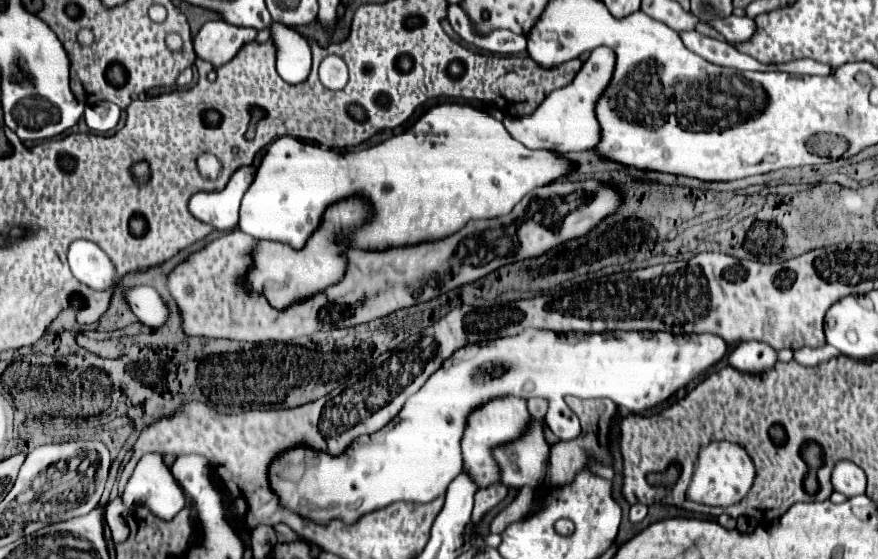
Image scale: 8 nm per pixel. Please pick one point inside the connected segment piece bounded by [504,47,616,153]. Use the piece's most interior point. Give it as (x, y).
(566, 121)

